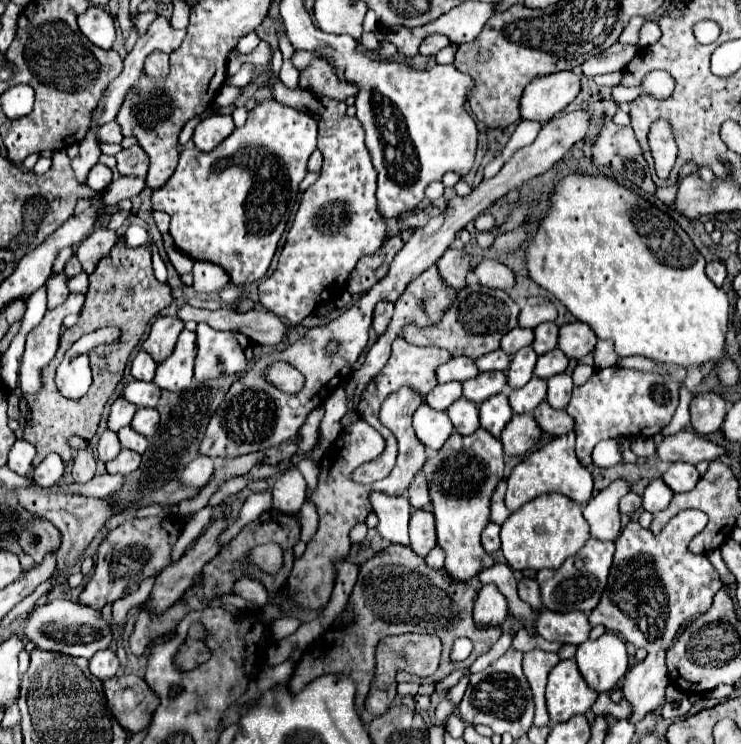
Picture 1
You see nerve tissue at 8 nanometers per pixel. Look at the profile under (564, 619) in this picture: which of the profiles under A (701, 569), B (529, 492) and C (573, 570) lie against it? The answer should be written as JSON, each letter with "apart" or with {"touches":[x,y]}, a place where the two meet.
{"A":{"touches":[589,620]},"B":"apart","C":{"touches":[565,612]}}

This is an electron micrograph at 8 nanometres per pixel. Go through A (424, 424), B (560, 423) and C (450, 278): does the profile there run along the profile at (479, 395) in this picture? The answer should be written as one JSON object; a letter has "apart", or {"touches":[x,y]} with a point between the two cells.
{"A":"apart","B":"apart","C":"apart"}

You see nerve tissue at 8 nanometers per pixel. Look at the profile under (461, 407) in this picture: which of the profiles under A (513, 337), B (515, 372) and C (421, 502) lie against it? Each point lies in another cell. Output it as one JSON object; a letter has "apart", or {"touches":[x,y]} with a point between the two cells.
{"A":"apart","B":"apart","C":"apart"}

